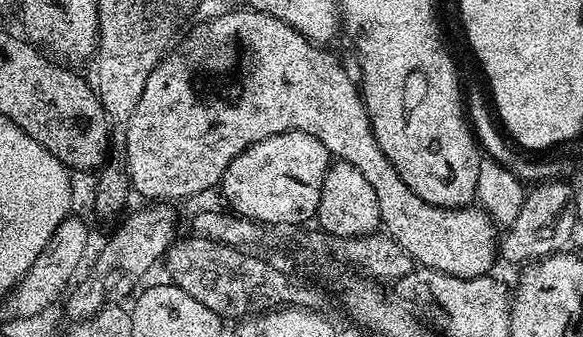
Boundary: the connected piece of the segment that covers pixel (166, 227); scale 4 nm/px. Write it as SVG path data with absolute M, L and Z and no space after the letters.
M158 202L145 206L129 216L102 247L90 274L99 279L99 289L103 289L108 305L122 304L134 294L135 285L151 267L164 258L168 248L176 240L177 215L172 204Z

